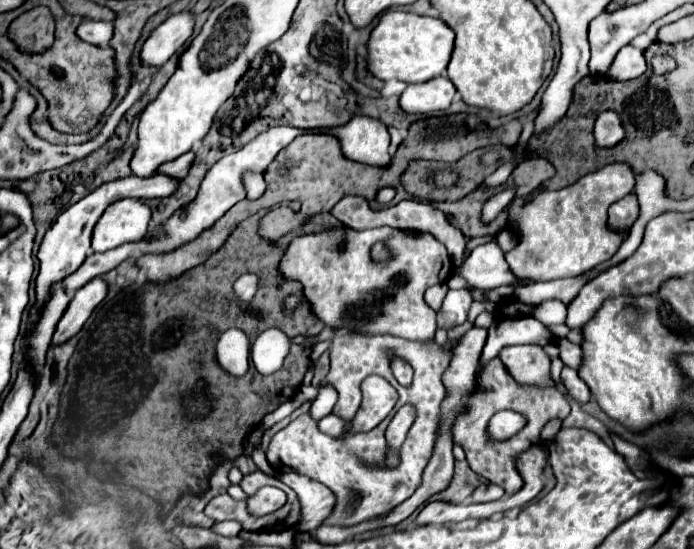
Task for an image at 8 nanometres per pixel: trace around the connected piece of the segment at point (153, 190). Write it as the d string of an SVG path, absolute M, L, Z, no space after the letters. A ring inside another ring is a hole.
M156 174L150 178L138 178L138 176L128 176L122 180L112 180L102 184L100 188L96 188L94 192L90 192L88 196L84 196L80 202L72 204L68 210L64 210L58 220L54 222L54 226L46 232L42 246L38 250L38 260L40 260L40 272L36 278L36 302L30 308L30 326L38 322L44 304L48 302L48 298L52 296L52 288L62 282L68 274L72 274L76 268L80 268L80 264L86 260L88 252L90 252L90 238L92 238L92 228L94 224L100 220L100 216L104 214L104 210L114 202L114 200L122 200L122 198L166 198L170 194L174 194L180 186L180 180L174 176L166 176L166 174Z

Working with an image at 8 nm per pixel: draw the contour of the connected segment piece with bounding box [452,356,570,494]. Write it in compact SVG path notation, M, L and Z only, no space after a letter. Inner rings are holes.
M496 356L484 366L478 368L476 372L476 386L470 392L470 396L464 402L464 408L460 410L460 416L456 416L454 422L454 436L452 442L462 446L468 464L472 470L490 480L492 484L498 484L506 490L506 494L514 494L522 488L522 478L516 472L516 456L530 446L540 444L540 430L550 418L564 418L570 414L570 402L568 398L556 390L556 388L524 388L516 384L510 376L508 370L504 368L502 360ZM498 410L514 410L526 418L526 426L512 438L508 440L492 440L488 436L488 420L498 412Z

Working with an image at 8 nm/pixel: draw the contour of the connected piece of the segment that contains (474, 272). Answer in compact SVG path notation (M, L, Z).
M496 240L480 244L472 250L472 254L464 260L464 264L456 270L470 286L478 286L480 290L488 291L496 286L512 285L514 290L529 284L529 280L518 280L512 276L504 252Z

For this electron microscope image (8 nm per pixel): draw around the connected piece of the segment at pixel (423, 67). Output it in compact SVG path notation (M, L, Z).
M386 12L382 14L380 22L376 24L376 28L370 34L368 40L368 72L380 80L402 80L402 82L426 82L438 74L444 74L448 62L450 62L450 54L454 48L454 32L438 18L430 18L430 16L418 16L418 14L410 14L410 12Z

